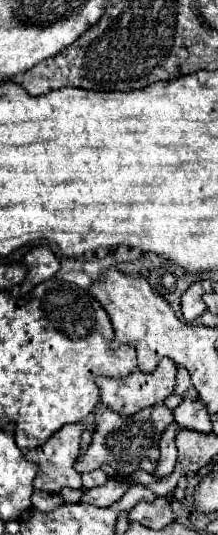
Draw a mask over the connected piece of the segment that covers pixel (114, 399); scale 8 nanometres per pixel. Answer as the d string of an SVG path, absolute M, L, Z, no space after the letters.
M162 359L156 367L156 371L152 373L142 373L142 371L134 371L124 379L112 379L112 377L98 377L96 385L100 387L102 393L102 403L108 405L110 409L114 409L116 413L128 417L138 413L144 407L150 407L154 403L162 403L168 395L174 393L174 385L176 385L176 365L170 359Z

